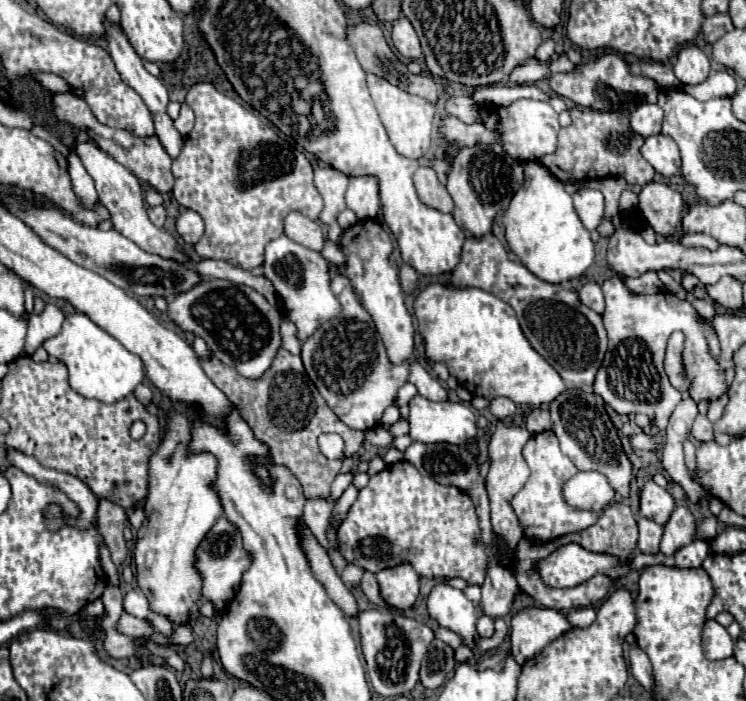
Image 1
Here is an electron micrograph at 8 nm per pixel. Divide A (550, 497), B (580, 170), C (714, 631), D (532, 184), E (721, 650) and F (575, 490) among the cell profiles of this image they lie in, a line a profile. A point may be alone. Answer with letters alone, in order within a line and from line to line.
A
B
C E
D
F

